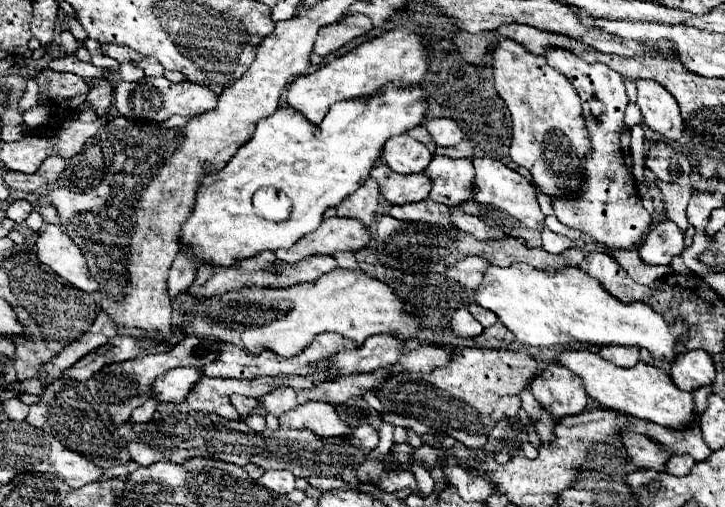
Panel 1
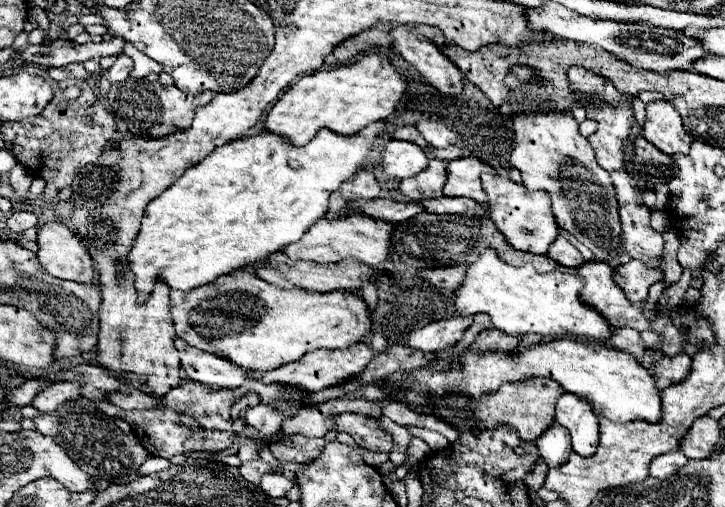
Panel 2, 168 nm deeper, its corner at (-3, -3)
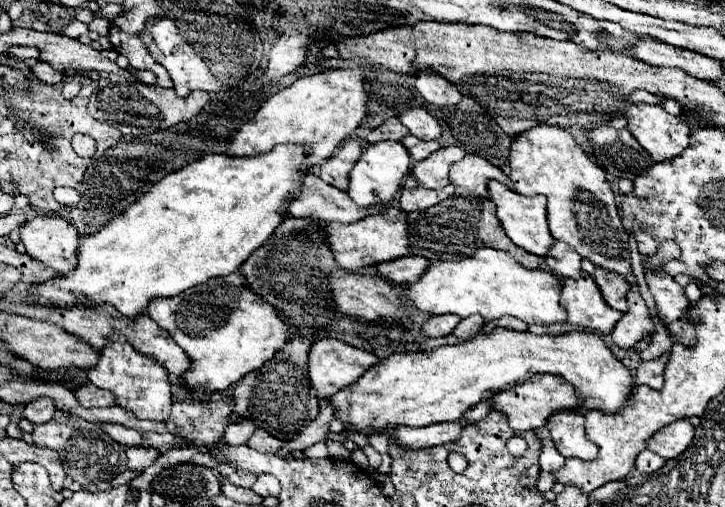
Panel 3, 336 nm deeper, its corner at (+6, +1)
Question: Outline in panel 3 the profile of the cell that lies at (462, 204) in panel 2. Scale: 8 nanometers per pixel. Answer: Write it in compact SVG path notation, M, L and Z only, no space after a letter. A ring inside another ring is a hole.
M409 178L401 190L401 208L411 212L411 210L425 210L431 208L435 204L439 204L441 200L445 200L447 196L451 196L455 192L453 186L445 186L441 190L431 190L425 188L421 184L417 184L413 178Z

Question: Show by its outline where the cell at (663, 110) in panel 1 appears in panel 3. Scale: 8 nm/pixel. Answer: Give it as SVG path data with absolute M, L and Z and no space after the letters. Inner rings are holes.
M633 104L625 112L629 126L627 130L637 138L637 142L651 154L655 162L669 160L673 156L679 156L687 146L689 146L689 128L687 124L681 122L681 118L667 114L661 106L651 106L651 104Z

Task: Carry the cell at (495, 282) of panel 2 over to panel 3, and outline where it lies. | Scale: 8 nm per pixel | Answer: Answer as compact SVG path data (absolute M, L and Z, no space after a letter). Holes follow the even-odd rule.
M481 248L475 256L457 262L431 262L417 284L407 286L411 302L429 314L457 314L467 318L481 314L483 320L497 320L505 314L521 318L527 324L565 324L565 312L559 306L563 280L545 270L529 270L501 250Z

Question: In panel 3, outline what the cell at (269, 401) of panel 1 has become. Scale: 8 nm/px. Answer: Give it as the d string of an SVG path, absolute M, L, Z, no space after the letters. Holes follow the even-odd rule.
M239 420L239 422L229 424L229 426L225 428L223 438L225 438L227 444L239 446L239 444L245 444L245 442L253 436L255 430L257 430L257 426L255 426L251 420Z

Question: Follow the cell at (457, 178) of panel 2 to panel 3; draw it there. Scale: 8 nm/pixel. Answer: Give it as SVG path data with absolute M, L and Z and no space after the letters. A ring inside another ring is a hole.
M467 154L463 160L455 162L449 172L449 180L453 186L463 188L477 196L487 196L487 182L499 180L503 184L511 184L511 180L493 164L477 154Z

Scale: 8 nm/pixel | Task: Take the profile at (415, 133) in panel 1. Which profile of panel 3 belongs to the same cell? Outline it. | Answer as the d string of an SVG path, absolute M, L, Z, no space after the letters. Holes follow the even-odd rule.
M389 118L389 120L383 122L379 128L371 130L371 132L367 134L367 140L369 140L371 144L381 142L381 140L403 140L407 134L409 134L407 128L405 128L397 118Z

